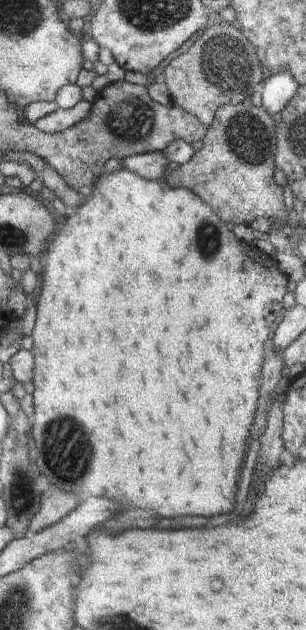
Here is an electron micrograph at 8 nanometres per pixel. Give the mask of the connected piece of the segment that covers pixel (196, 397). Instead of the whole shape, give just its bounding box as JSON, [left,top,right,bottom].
[31,169,287,517]

